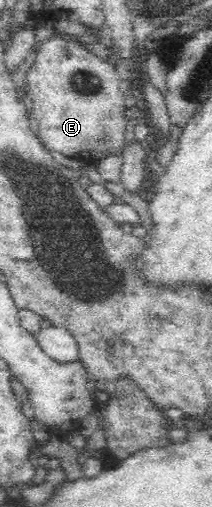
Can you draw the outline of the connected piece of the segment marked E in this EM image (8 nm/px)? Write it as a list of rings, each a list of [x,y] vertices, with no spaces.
[[[55,32],[38,47],[32,64],[26,70],[26,80],[32,99],[32,116],[38,124],[38,136],[47,150],[60,152],[64,156],[74,157],[84,162],[97,162],[102,152],[118,154],[122,150],[125,122],[121,118],[126,109],[124,94],[120,90],[120,79],[114,74],[112,65],[87,50],[84,45],[62,38]]]

